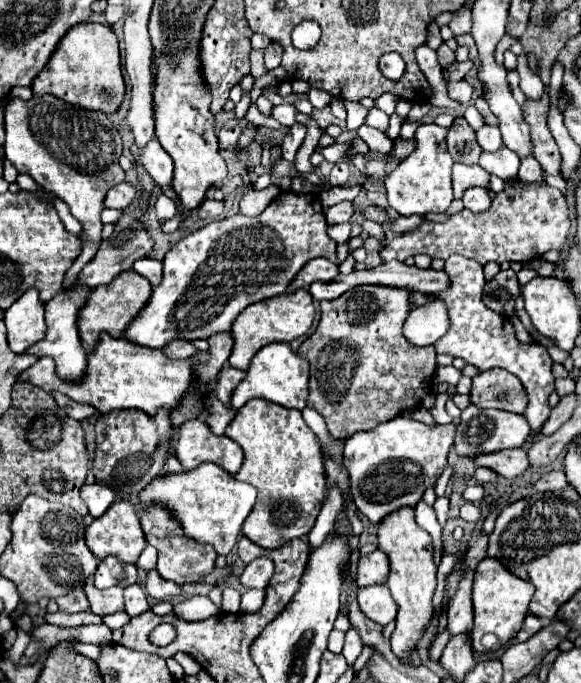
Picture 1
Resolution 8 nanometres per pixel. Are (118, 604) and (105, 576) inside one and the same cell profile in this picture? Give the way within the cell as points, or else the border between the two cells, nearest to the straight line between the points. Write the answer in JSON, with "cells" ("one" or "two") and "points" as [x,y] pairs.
{"cells":"two","points":[[93,576],[94,586],[96,588],[99,588],[100,590],[113,587],[122,587],[123,589]]}

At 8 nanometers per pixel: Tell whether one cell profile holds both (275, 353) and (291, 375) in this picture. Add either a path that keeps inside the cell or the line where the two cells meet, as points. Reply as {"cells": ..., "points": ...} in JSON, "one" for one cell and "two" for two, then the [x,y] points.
{"cells":"one","points":[[290,373]]}

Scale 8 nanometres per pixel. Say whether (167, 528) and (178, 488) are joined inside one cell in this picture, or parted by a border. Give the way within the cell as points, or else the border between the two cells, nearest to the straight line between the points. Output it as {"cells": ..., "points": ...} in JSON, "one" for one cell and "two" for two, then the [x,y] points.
{"cells":"two","points":[[139,508],[149,505],[163,506],[181,526],[183,533],[187,537],[199,543],[212,545],[219,555]]}

